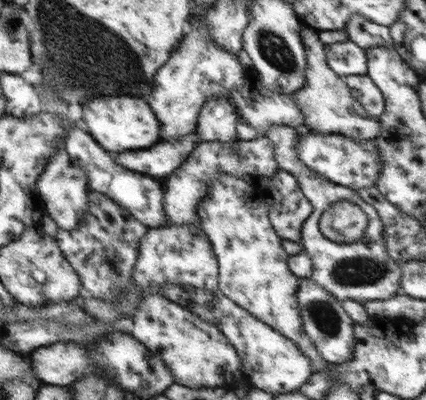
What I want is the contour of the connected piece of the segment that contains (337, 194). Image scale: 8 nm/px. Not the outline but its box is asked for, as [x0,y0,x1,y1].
[259,127,400,304]

